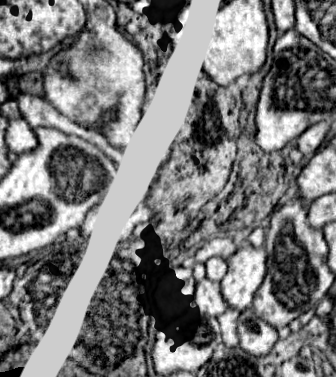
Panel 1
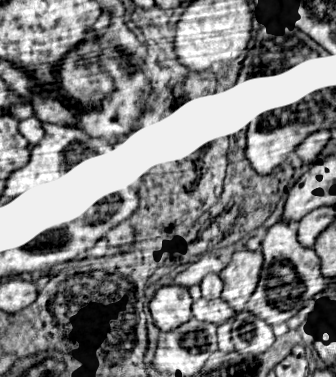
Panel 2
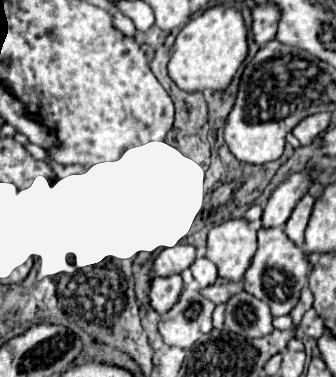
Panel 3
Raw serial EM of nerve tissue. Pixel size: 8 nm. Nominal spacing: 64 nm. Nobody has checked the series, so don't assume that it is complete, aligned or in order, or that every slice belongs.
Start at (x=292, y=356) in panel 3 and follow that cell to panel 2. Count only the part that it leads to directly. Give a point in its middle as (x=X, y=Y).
(x=292, y=373)

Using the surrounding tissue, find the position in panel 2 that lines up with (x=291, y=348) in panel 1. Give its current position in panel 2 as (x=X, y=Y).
(x=284, y=348)

